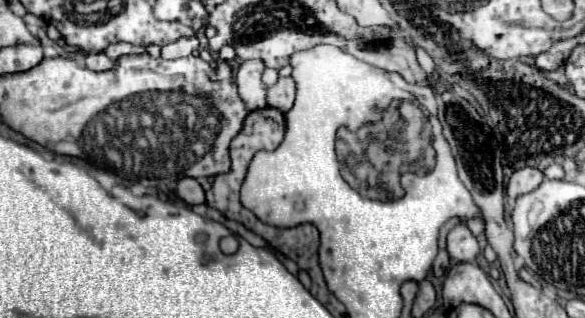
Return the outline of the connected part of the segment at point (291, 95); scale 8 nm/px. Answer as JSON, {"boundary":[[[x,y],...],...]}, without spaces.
{"boundary":[[[279,78],[275,86],[267,90],[267,106],[277,108],[281,112],[289,112],[295,100],[295,82],[293,78]]]}

